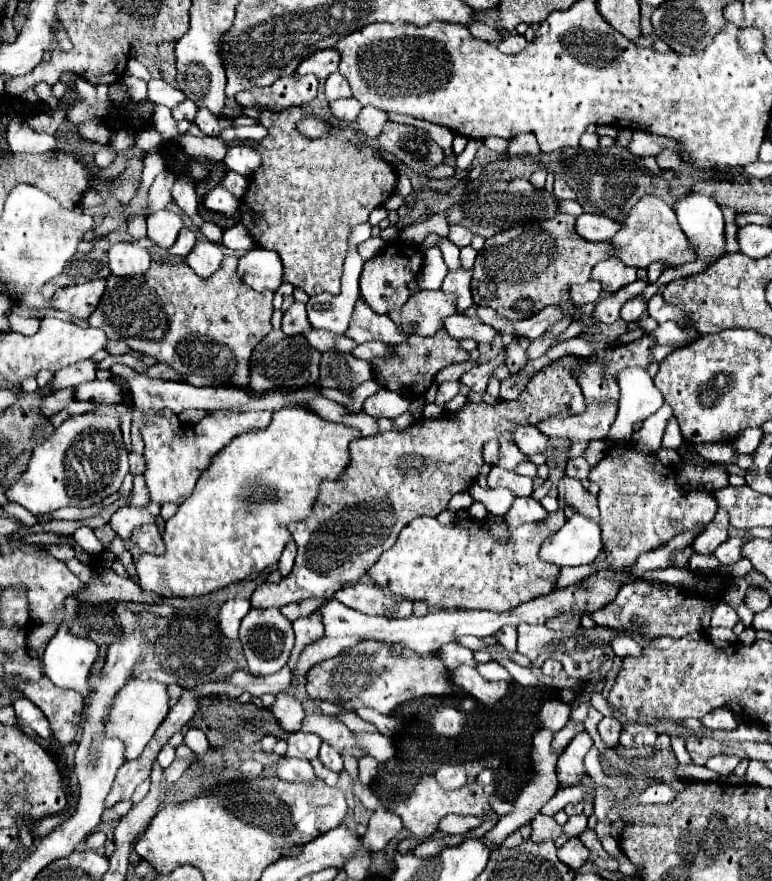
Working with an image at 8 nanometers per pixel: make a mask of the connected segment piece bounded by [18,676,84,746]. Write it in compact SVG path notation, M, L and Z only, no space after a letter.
M42 676L36 684L20 682L18 690L44 712L54 738L62 746L74 742L84 710L84 698L78 692L56 688L46 676Z

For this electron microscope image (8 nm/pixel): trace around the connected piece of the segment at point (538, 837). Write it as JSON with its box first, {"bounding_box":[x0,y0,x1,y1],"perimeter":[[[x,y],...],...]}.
{"bounding_box":[530,814,562,842],"perimeter":[[[536,814],[534,820],[530,822],[530,826],[532,826],[532,834],[530,834],[532,842],[556,840],[562,834],[562,826],[554,818],[544,816],[544,814]]]}

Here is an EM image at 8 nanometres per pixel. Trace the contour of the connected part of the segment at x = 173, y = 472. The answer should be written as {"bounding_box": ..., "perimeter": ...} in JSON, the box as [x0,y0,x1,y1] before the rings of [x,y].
{"bounding_box":[140,410,272,504],"perimeter":[[[172,410],[148,412],[148,420],[140,428],[140,436],[146,444],[144,480],[150,494],[150,502],[156,504],[182,504],[194,490],[198,476],[208,468],[214,454],[218,454],[232,438],[246,430],[260,430],[270,424],[272,412],[210,412],[198,426],[184,426]]]}

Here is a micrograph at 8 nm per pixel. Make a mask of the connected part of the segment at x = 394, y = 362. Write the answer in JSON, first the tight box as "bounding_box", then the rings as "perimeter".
{"bounding_box":[372,330,466,400],"perimeter":[[[438,330],[432,338],[422,338],[422,336],[408,336],[406,344],[398,344],[392,346],[394,348],[394,356],[382,360],[382,362],[374,362],[372,360],[372,368],[374,368],[374,376],[376,380],[394,392],[402,392],[408,396],[410,400],[422,396],[426,392],[426,388],[430,388],[430,384],[434,382],[434,376],[438,370],[442,370],[444,366],[452,364],[452,362],[464,362],[466,360],[466,350],[460,348],[458,340],[450,338],[450,334],[446,334],[446,330]]]}

